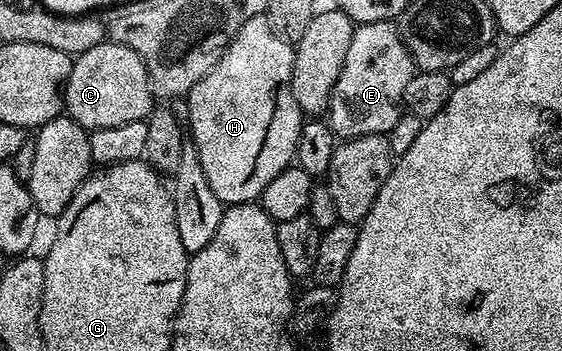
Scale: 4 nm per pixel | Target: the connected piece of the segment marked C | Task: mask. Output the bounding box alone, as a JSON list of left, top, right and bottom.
[64,40,155,132]

